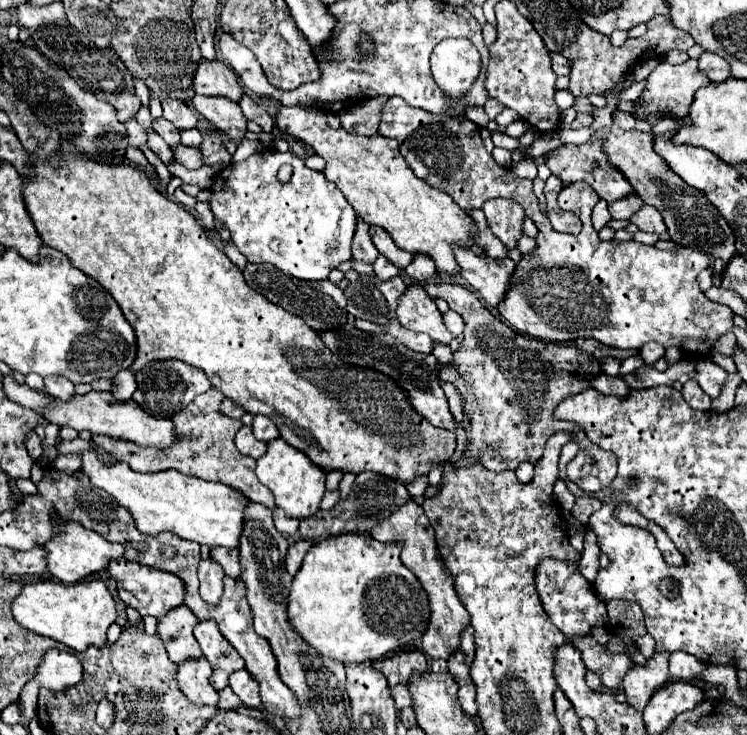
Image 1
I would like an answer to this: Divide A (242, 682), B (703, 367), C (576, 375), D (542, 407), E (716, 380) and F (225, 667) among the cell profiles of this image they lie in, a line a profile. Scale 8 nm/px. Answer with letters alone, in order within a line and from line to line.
A
B E
C D
F

